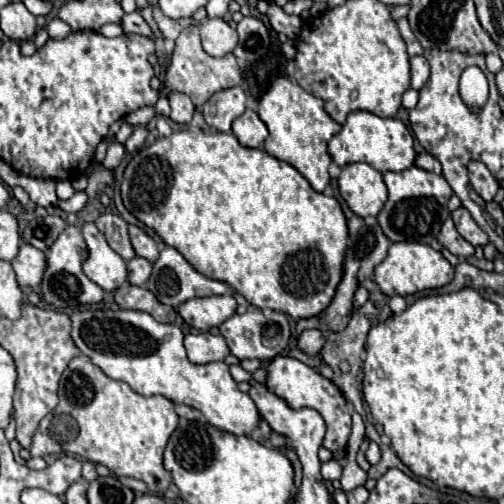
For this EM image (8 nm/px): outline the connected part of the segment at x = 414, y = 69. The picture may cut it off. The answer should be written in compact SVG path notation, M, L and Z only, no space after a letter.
M411 57L411 87L421 89L429 79L429 63L425 57Z

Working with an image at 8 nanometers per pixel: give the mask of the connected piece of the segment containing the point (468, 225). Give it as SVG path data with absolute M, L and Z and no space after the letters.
M459 207L451 213L453 221L455 221L455 227L457 231L463 235L463 239L467 239L471 245L475 247L483 247L489 243L489 237L487 233L473 221L473 217L469 215L469 211L465 207Z

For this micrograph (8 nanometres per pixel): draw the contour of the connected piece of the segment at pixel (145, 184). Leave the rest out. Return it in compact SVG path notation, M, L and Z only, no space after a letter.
M159 116L156 119L156 129L158 132L157 139L153 145L149 145L149 147L143 147L143 149L139 149L135 155L133 155L133 159L129 161L129 165L125 167L125 175L123 175L123 183L121 183L121 197L123 197L123 203L125 203L125 207L139 219L139 221L143 221L147 227L151 227L151 229L155 229L155 233L167 243L167 245L171 245L171 247L179 247L179 251L183 251L183 255L187 255L187 261L199 271L199 273L203 273L203 275L207 275L209 279L217 279L217 281L223 281L223 283L227 283L229 287L233 287L239 295L243 295L251 305L255 305L255 307L259 307L259 309L273 309L273 311L283 311L283 313L287 313L287 315L291 315L291 317L295 317L295 319L301 319L301 317L315 317L315 315L319 315L321 311L325 311L327 309L327 305L331 303L331 299L333 299L333 295L335 295L335 291L337 291L337 285L339 285L339 281L341 281L341 277L343 277L343 265L345 265L345 251L347 251L347 221L345 221L345 215L343 215L343 211L341 211L341 205L339 205L339 201L335 199L335 197L327 197L327 195L323 195L323 193L317 193L311 185L309 185L309 181L293 167L293 165L289 165L289 163L285 163L285 161L279 161L279 159L275 159L275 157L271 157L267 151L263 151L263 149L259 149L259 147L243 147L237 139L235 139L235 135L225 135L225 133L216 133L214 128L208 126L207 129L194 129L193 125L194 116L192 119L192 123L188 124L178 124L172 121L169 117Z

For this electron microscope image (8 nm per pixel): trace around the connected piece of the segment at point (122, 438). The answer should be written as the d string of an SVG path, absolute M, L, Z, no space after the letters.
M79 355L71 359L67 369L63 371L59 381L59 405L47 417L41 419L33 435L29 453L33 457L59 455L59 453L83 457L93 463L105 465L117 477L133 477L143 481L149 487L149 493L161 497L171 485L171 473L165 471L163 467L163 451L177 425L179 425L179 415L175 413L173 403L169 399L161 395L143 397L139 393L133 393L127 383L107 377L99 367L91 363L91 359L87 359L87 355Z

